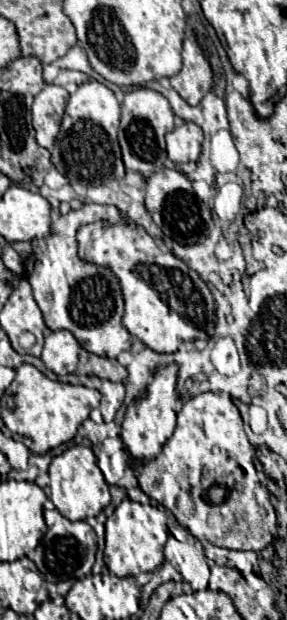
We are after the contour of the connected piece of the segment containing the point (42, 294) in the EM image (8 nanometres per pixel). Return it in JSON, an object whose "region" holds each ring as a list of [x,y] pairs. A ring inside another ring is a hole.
{"region":[[[86,204],[80,210],[70,210],[68,214],[60,214],[58,218],[54,218],[52,232],[50,232],[50,236],[44,238],[44,246],[34,246],[32,256],[26,260],[24,276],[32,286],[34,300],[38,302],[38,306],[44,314],[44,322],[46,322],[48,330],[70,330],[84,350],[106,356],[106,358],[116,358],[120,352],[130,350],[130,346],[132,346],[132,336],[122,326],[124,302],[122,302],[122,294],[120,294],[120,284],[116,282],[116,276],[110,270],[102,268],[102,276],[100,276],[98,266],[92,266],[88,262],[80,260],[76,254],[76,230],[82,224],[88,224],[90,220],[104,220],[104,218],[112,224],[124,220],[118,208],[100,206],[100,204]]]}

